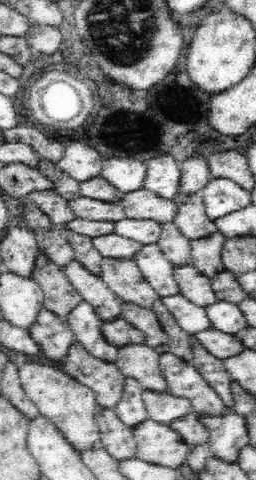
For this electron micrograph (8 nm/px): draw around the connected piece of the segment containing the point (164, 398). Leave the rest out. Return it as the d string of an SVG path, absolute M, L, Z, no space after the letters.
M144 389L142 397L151 420L170 425L173 420L193 412L190 400L173 396L169 392L155 392Z

